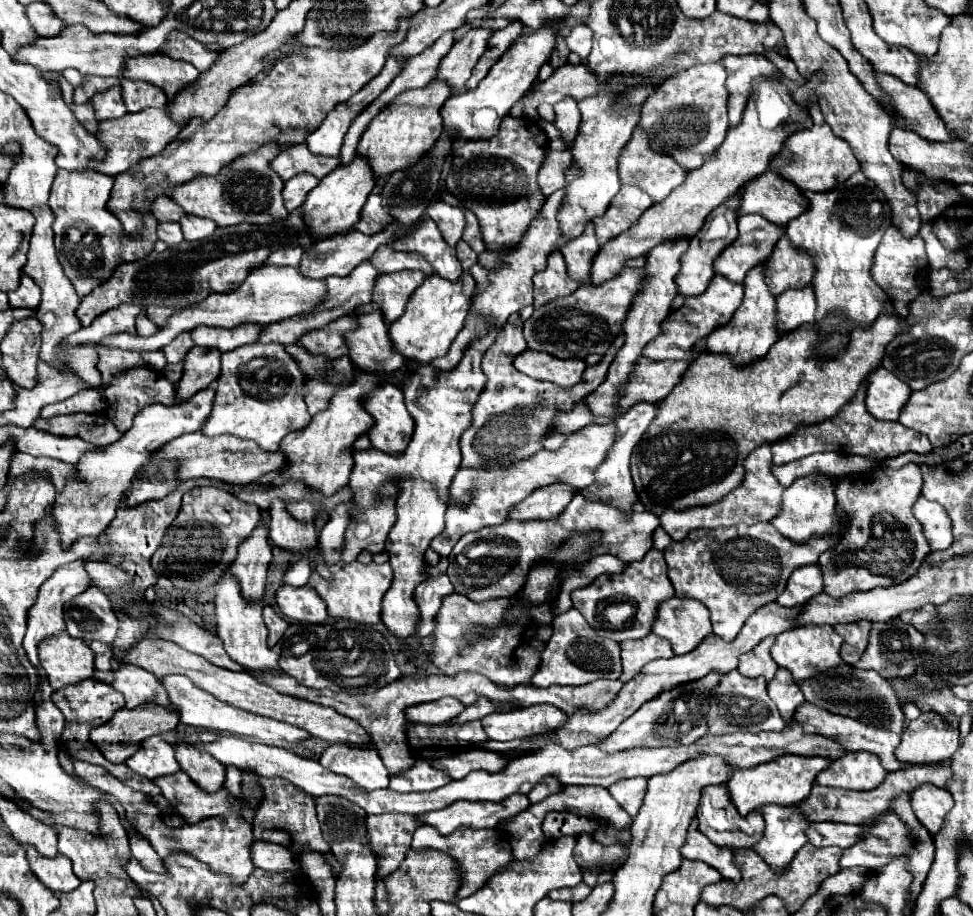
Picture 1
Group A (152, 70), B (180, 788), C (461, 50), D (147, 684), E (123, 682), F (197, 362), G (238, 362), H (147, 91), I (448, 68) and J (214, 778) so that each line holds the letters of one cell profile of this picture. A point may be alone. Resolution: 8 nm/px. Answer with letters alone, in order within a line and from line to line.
A
B
C I
D E
F
G
H
J

